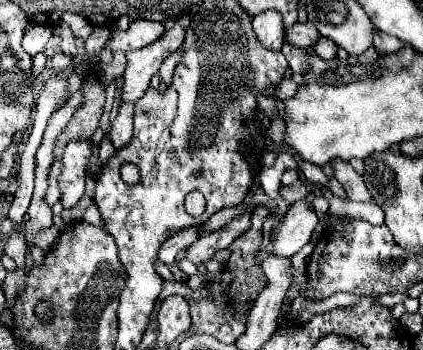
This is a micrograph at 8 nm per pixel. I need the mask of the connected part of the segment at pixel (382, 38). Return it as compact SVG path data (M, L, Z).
M375 31L373 35L373 45L381 51L381 53L391 53L391 51L397 51L403 47L403 43L397 39L397 37L391 37L387 33L381 33L381 31Z

